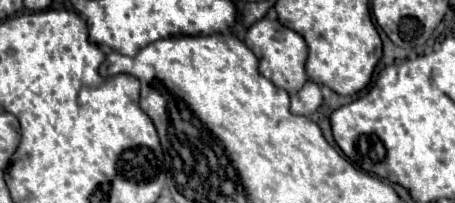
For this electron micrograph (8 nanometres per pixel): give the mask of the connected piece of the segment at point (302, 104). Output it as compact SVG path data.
M308 80L300 92L296 92L292 96L292 106L290 110L294 114L302 114L302 116L310 116L312 112L318 110L318 106L322 104L322 92L320 86L312 80Z

